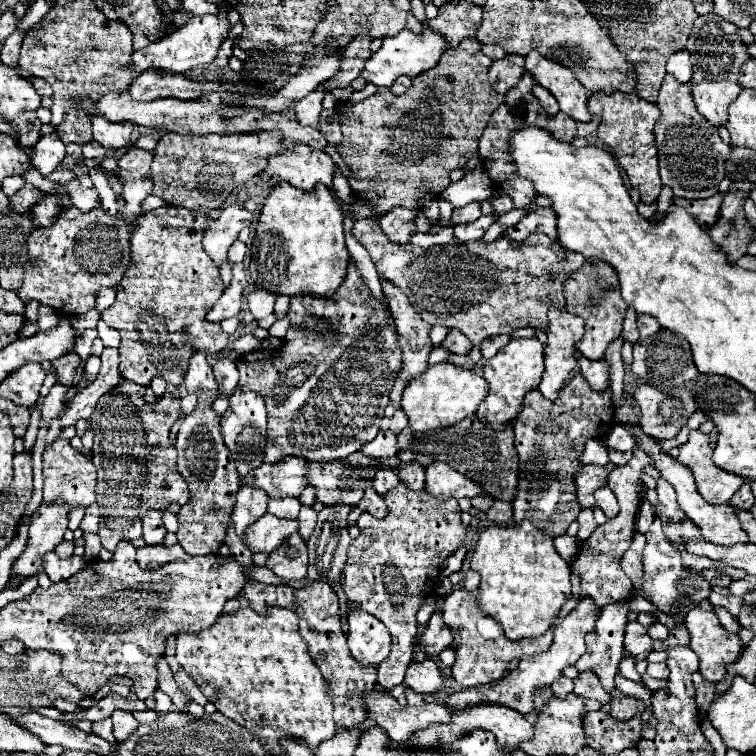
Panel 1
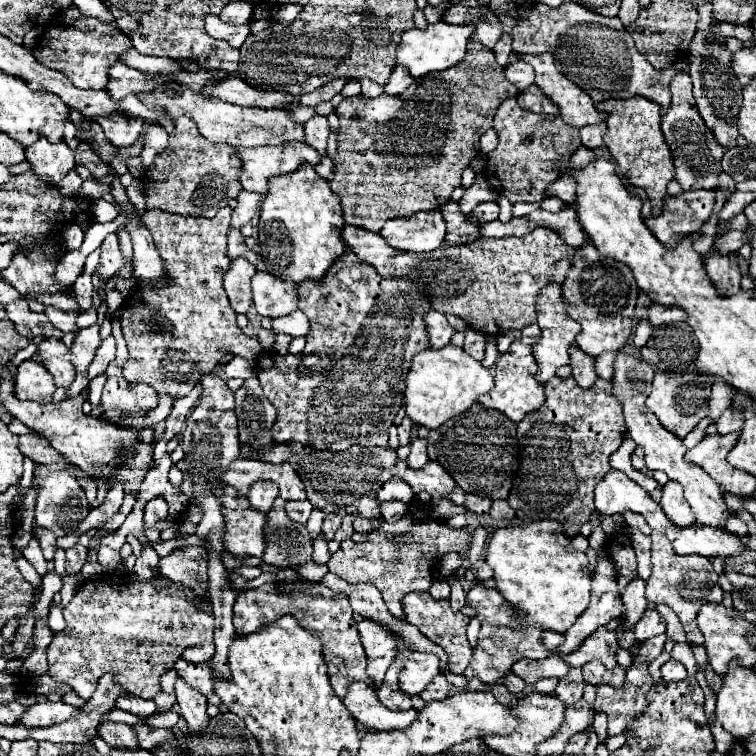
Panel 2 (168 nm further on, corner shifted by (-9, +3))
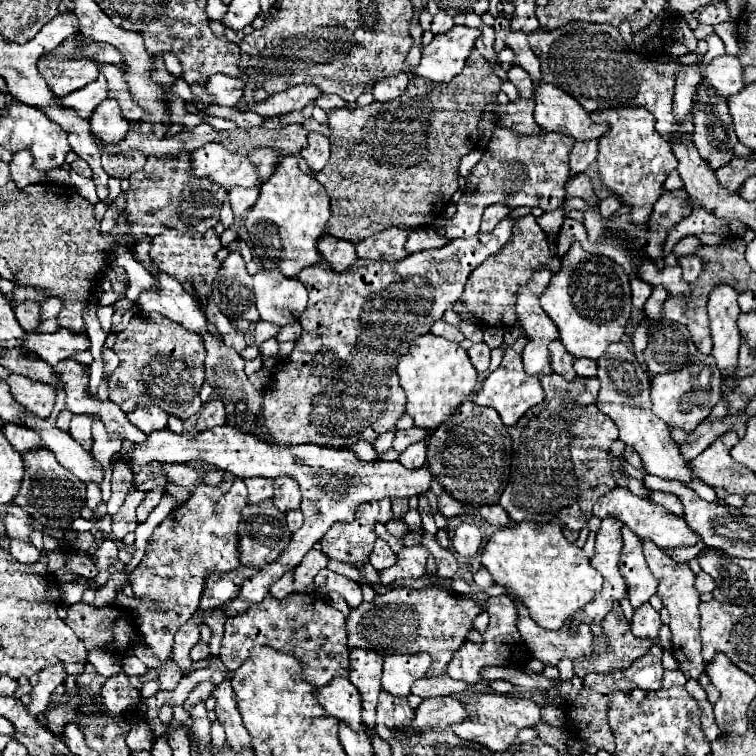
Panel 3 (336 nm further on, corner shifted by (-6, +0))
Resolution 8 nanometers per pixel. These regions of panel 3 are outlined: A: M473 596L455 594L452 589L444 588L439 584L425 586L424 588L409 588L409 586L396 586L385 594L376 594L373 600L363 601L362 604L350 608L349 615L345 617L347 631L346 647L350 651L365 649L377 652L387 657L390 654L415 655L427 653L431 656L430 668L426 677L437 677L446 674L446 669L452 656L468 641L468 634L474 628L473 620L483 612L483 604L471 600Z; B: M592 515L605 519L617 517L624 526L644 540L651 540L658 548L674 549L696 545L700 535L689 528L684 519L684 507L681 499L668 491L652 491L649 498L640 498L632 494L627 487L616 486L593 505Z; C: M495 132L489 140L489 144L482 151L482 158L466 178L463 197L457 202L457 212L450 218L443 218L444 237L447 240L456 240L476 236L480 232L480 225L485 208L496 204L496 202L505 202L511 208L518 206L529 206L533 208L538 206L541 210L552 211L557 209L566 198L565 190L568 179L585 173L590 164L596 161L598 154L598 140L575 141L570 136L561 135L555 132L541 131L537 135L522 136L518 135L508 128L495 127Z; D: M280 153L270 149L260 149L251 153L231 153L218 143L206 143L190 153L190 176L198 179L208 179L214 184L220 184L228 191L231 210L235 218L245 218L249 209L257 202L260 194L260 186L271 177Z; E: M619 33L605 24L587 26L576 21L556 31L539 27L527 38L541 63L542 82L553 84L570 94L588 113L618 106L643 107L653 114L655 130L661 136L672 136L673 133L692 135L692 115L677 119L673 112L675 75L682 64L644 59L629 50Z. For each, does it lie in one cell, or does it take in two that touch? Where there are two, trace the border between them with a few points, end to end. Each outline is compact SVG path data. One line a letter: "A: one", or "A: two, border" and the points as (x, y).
A: one
B: two, border (648, 498), (652, 503), (661, 505), (669, 513), (683, 517)
C: two, border (576, 141), (570, 149), (568, 159), (567, 175), (569, 178)
D: two, border (259, 187), (246, 188), (234, 186), (228, 191)
E: one

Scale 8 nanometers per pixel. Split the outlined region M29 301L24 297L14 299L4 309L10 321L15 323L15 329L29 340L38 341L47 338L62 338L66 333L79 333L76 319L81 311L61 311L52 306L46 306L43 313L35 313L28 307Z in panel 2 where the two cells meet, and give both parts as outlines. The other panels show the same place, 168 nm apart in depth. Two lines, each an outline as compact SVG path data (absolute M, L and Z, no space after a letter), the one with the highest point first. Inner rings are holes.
M18 297L4 307L10 321L15 323L16 331L34 341L52 337L62 338L64 333L52 325L48 315L31 311L28 302L24 297Z
M46 306L43 313L46 313L52 325L60 329L64 334L69 332L76 334L81 330L80 327L76 325L76 319L78 319L78 315L81 313L78 309L74 311L61 311L52 306Z

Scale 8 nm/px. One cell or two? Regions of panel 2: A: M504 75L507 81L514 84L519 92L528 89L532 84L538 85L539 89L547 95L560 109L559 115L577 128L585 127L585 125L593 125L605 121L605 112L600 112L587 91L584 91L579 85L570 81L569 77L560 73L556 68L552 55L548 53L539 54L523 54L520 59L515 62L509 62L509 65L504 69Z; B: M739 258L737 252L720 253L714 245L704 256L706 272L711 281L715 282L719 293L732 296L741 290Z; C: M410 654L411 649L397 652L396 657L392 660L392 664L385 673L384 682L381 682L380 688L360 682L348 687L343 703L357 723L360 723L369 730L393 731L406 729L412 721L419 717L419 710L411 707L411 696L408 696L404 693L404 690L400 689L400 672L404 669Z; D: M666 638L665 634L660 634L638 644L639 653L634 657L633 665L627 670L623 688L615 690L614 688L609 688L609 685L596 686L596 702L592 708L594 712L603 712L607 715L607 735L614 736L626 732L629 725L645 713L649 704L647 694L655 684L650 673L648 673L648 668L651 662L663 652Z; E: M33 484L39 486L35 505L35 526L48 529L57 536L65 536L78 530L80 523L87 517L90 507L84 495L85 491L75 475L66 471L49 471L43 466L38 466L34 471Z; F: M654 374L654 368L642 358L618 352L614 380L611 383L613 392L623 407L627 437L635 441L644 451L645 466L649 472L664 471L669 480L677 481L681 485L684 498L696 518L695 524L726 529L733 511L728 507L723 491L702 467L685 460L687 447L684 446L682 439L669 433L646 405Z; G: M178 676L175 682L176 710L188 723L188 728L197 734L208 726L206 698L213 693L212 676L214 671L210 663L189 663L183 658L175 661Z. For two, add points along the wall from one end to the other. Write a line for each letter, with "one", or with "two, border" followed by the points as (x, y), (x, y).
A: two, border (520, 59), (525, 60), (533, 69), (535, 83)
B: one
C: two, border (377, 688), (377, 696), (389, 708), (401, 709), (411, 707)
D: one
E: one
F: one
G: two, border (179, 677), (192, 688), (205, 698)

